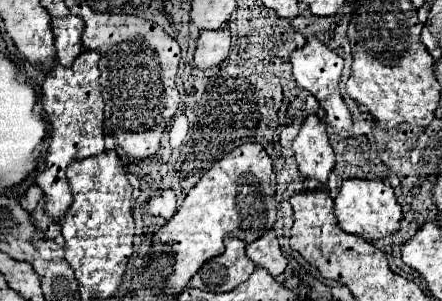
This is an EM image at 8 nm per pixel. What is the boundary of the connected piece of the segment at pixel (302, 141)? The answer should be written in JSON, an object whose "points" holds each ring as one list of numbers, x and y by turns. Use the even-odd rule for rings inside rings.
{"points":[[309,113,303,121,293,141,293,151,301,175,313,177,321,185,325,185,327,175,335,167,335,153,329,145,325,123,315,113]]}

